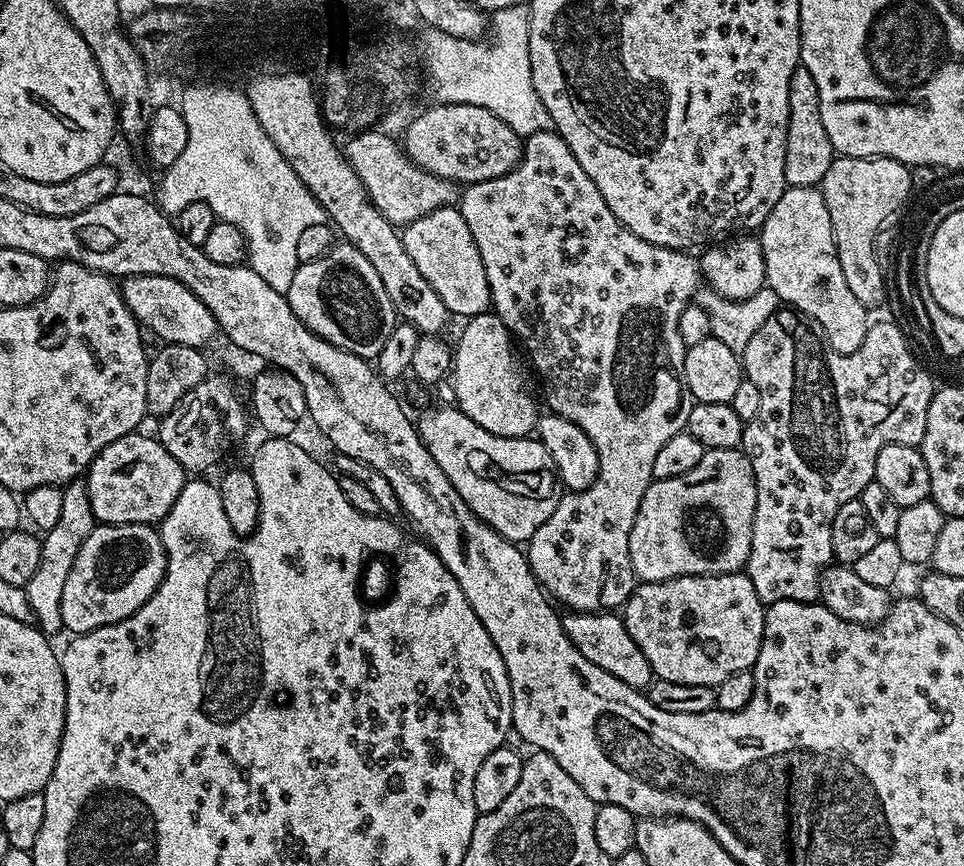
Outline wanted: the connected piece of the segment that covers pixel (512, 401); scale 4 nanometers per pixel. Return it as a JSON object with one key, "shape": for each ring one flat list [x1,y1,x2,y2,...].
{"shape":[[491,310,467,317,465,324,468,325,461,330,460,341,454,344,454,367,450,373,450,384,456,387,455,403,490,434,528,436,531,428,533,431,537,427,542,412,536,409,512,333]]}

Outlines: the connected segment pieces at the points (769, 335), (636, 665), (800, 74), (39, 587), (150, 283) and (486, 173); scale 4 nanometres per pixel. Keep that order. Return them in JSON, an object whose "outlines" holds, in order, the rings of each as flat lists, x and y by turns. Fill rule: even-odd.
{"outlines":[[[781,307,773,316,762,322,762,327,750,338,749,345,742,353,742,372,747,380,758,386,761,395,758,414,744,425,743,451,746,453,750,466,754,470,756,479,756,505,754,506,754,534,750,542,750,558,746,571,750,582,754,582,754,590,758,590,758,598,765,606,783,600,793,600,810,604,820,599,820,576,825,568,833,563,832,554,832,523,834,514,846,506,846,502,857,499,867,484,876,478,874,462,878,458,878,450,887,444,915,444,919,445,926,434,926,414,930,410,930,402,934,391,932,376,916,361,911,352,910,341,905,336,899,324,885,318,881,324,873,323,869,327,866,338,854,354,836,352,824,339,822,326,814,318,804,312,797,312,795,308]],[[615,611,610,612,573,612,563,617,564,633,582,650,582,655,590,658,594,666,602,666,606,674,614,674,626,686,647,690,653,682,652,667,646,662,646,654,638,650,638,642,630,638,630,630,626,630,623,619]],[[797,66,794,74,790,74,790,114,788,115,788,137,786,138,786,185,793,188,810,188,819,186,824,180,826,170,830,170,834,159,834,149,830,142,830,134,826,134,826,126,822,126,822,106,818,102,818,85,814,82,814,74,803,66]],[[77,478,63,485,62,514,58,522,45,531,42,536,42,558,38,558,38,570,34,570,30,582,23,587,26,598,30,602,32,618,37,628,45,634,61,631,62,622,62,590,66,590,66,578,70,578,70,570,74,570,74,558,78,558,78,550,82,550,82,542,90,538,97,526,96,515,90,506,90,494,87,483]],[[130,276,123,281,122,291,126,306,134,314,137,322,147,331,149,328,164,344,181,344,182,346,203,349,204,344,210,343,215,336,218,336,214,314,206,308,203,302,189,288,174,278,166,278,165,276]],[[435,103,434,108,425,107,420,118,410,122,402,133,402,147,408,156,420,168,440,178,455,182,460,186,486,182,494,178,502,178,510,170,520,165,524,156,524,140,498,114,486,110,482,106,470,106,469,104,441,104]]]}

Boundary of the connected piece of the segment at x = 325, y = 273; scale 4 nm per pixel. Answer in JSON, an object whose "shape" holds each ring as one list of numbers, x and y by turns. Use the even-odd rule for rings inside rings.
{"shape":[[347,242,337,243,326,255,309,264,301,264,286,295,294,314,309,330,356,356,375,358,398,322,378,270,370,266,362,250]]}

